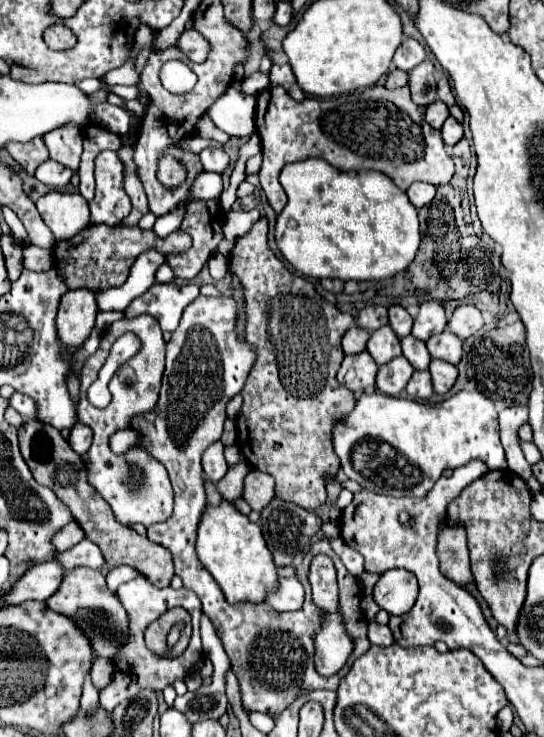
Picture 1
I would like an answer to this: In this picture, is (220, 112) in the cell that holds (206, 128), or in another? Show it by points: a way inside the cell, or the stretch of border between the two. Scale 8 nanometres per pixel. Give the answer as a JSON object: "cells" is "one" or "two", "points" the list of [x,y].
{"cells":"two","points":[[207,114],[207,116],[212,118],[216,127],[219,127],[231,137]]}

